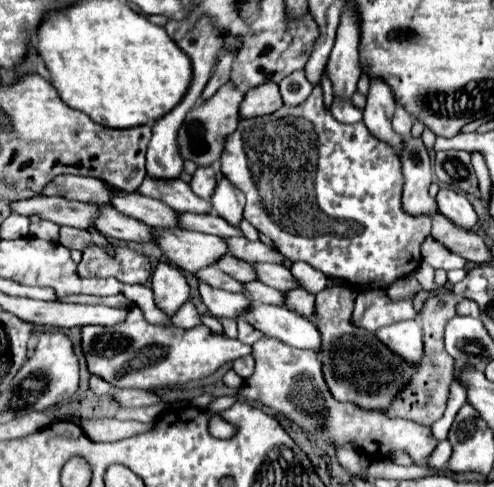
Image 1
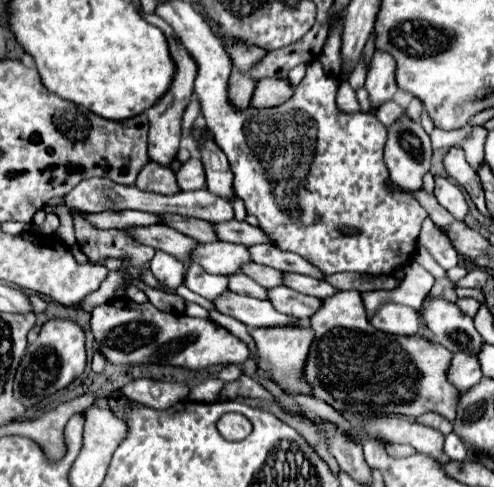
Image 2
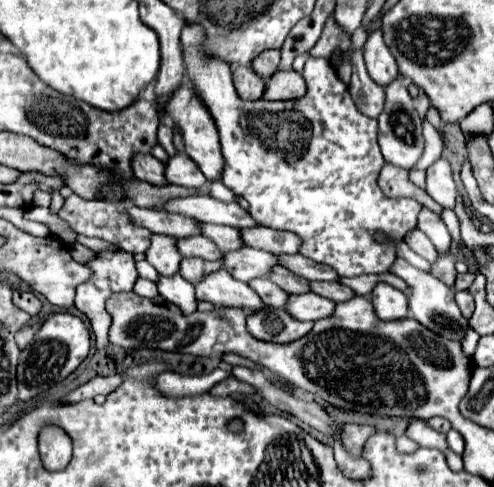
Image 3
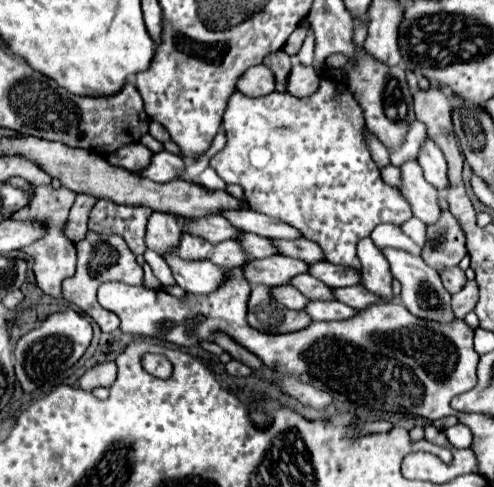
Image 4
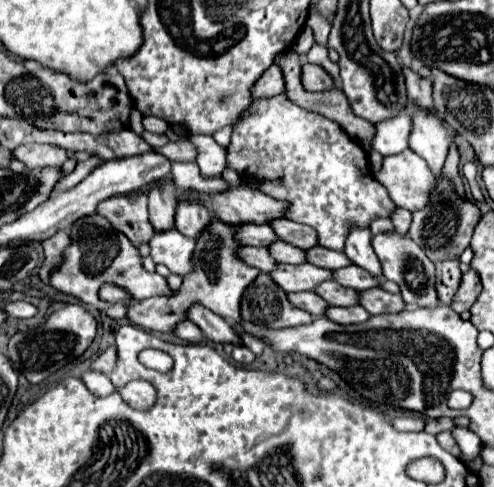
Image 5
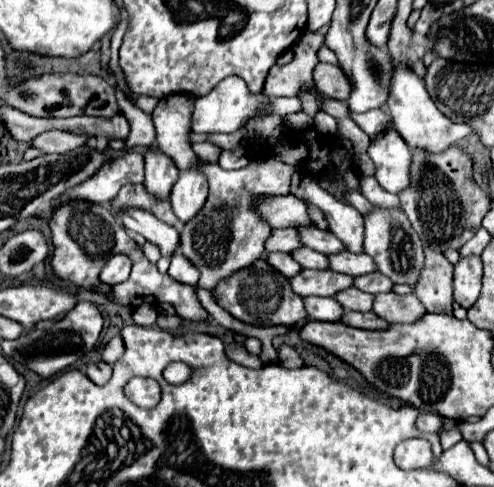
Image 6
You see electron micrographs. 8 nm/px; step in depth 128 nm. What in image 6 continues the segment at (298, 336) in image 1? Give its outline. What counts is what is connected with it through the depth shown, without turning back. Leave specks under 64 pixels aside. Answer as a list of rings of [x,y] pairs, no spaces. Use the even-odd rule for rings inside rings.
[[[126,208],[126,210],[120,210],[118,216],[128,230],[138,232],[148,242],[158,244],[162,256],[170,256],[178,248],[178,240],[180,240],[178,230],[158,220],[152,212],[142,208]]]

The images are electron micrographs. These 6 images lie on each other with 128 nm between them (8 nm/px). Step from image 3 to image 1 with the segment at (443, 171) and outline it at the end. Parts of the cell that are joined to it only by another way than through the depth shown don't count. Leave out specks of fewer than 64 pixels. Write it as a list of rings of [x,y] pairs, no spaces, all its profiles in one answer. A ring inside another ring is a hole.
[[[440,188],[436,194],[436,202],[438,202],[438,210],[448,216],[454,224],[458,224],[460,228],[468,228],[472,230],[474,224],[478,222],[478,216],[472,208],[472,204],[466,200],[464,194],[450,190],[450,188]]]

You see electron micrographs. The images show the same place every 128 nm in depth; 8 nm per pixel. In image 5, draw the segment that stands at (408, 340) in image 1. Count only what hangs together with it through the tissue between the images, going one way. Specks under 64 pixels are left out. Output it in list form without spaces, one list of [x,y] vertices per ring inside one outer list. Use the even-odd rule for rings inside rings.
[[[350,226],[346,244],[344,244],[344,254],[360,268],[372,272],[374,276],[380,276],[380,262],[376,260],[376,254],[372,252],[372,234],[370,228],[362,226]]]

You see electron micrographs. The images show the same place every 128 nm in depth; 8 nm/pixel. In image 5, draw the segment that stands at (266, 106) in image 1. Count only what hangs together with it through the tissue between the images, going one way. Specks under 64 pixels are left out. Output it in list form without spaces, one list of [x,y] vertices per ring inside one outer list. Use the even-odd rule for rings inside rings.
[[[306,62],[302,66],[302,84],[308,92],[322,92],[322,90],[332,90],[336,84],[332,76],[318,64]]]

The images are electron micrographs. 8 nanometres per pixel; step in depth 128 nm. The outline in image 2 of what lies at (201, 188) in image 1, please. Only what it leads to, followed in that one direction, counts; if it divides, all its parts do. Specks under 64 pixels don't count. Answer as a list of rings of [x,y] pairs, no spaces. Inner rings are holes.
[[[192,154],[188,162],[184,162],[180,166],[180,170],[176,172],[178,184],[182,190],[200,190],[206,184],[206,176],[204,176],[204,168],[200,164],[198,154]]]

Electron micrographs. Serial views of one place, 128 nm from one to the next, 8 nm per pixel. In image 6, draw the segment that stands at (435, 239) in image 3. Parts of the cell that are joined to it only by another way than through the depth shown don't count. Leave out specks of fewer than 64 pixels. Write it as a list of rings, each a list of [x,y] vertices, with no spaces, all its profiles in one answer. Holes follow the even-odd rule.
[[[394,126],[370,142],[368,156],[376,164],[376,180],[384,190],[398,194],[408,186],[408,164],[412,162],[412,154]]]

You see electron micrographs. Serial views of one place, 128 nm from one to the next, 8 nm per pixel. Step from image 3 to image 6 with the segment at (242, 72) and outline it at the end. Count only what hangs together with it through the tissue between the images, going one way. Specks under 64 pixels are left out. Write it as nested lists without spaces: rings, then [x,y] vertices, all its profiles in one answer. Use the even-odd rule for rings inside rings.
[[[306,30],[296,42],[296,58],[286,66],[274,66],[266,78],[266,96],[298,96],[300,90],[312,90],[312,72],[318,64],[318,48],[324,44],[324,36]]]

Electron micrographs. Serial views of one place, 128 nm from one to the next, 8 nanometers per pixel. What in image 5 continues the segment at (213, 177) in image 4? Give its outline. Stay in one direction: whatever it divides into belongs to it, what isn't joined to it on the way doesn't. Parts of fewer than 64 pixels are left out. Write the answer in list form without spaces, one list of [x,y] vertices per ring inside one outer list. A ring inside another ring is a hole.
[[[190,136],[190,142],[196,148],[196,162],[206,176],[222,174],[226,166],[226,148],[220,146],[212,136]]]

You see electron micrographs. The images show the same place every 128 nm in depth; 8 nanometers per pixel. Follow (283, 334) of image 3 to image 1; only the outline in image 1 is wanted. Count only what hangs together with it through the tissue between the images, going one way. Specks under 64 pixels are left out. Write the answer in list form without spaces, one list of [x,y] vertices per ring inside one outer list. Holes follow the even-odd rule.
[[[262,336],[252,346],[252,354],[256,358],[256,372],[244,382],[242,396],[250,400],[260,400],[272,410],[292,418],[304,430],[310,430],[312,442],[320,442],[326,452],[332,452],[332,446],[336,442],[376,452],[406,450],[412,456],[414,464],[420,466],[424,466],[434,452],[438,440],[432,436],[430,428],[404,418],[390,418],[378,410],[360,410],[354,408],[354,404],[336,402],[322,378],[322,364],[316,350],[290,348],[280,340]]]

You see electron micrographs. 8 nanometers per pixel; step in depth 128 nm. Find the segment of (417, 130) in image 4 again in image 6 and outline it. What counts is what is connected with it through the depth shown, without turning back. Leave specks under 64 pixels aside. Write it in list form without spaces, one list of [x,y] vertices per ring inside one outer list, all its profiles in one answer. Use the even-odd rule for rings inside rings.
[[[370,110],[370,112],[364,112],[364,114],[348,112],[348,114],[370,138],[380,136],[380,132],[384,132],[384,128],[388,128],[388,124],[392,122],[392,118],[388,116],[386,110]]]

